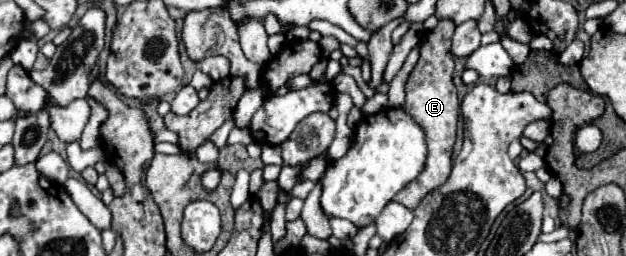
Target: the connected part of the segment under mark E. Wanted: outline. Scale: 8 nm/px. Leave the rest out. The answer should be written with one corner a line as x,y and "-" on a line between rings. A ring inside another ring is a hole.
440,20
438,26
426,34
424,42
420,44
420,60
406,82
406,102
402,108
424,130
426,146
428,146
424,170
418,174
416,180
412,180
406,188
402,188
398,196
394,196
394,202
410,210
414,210
430,190
444,184
452,168
452,146
456,140
456,122
458,122
458,112
460,112
456,88
452,84
454,58
450,52
450,40
452,40
454,28
456,26
452,20

